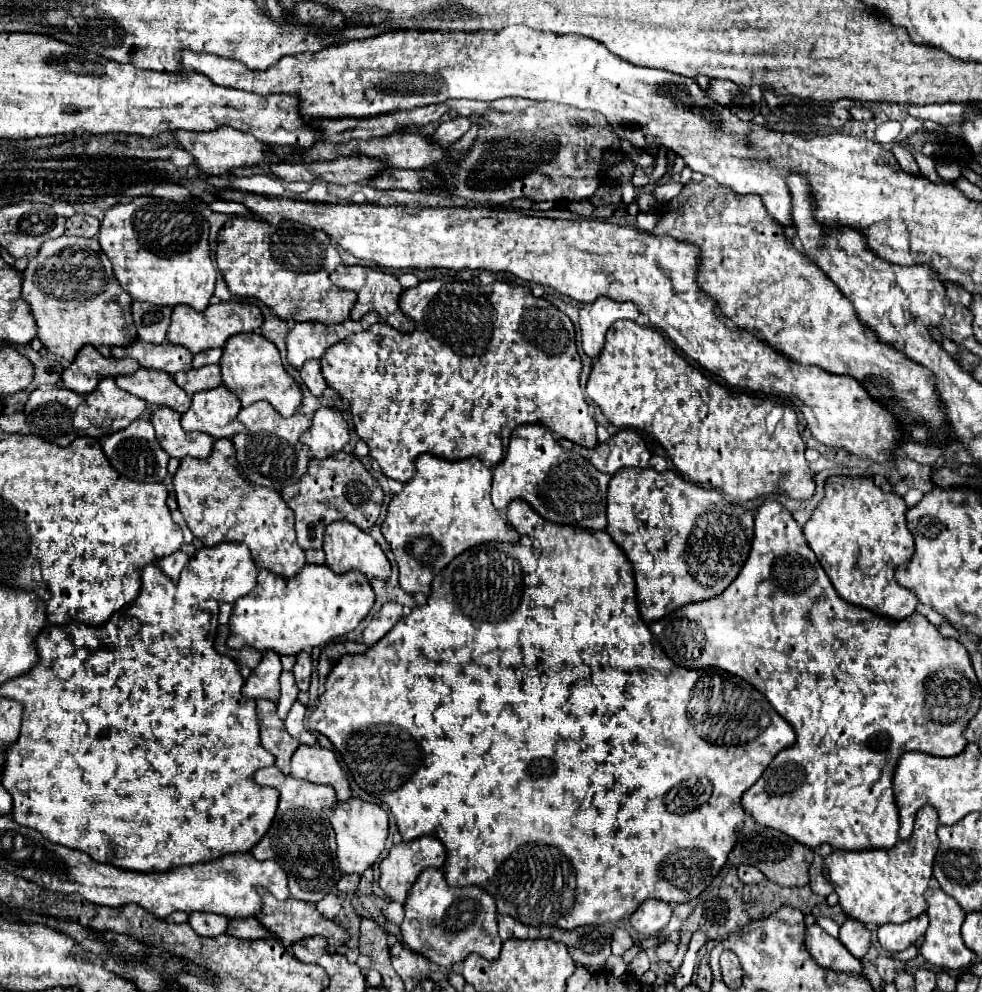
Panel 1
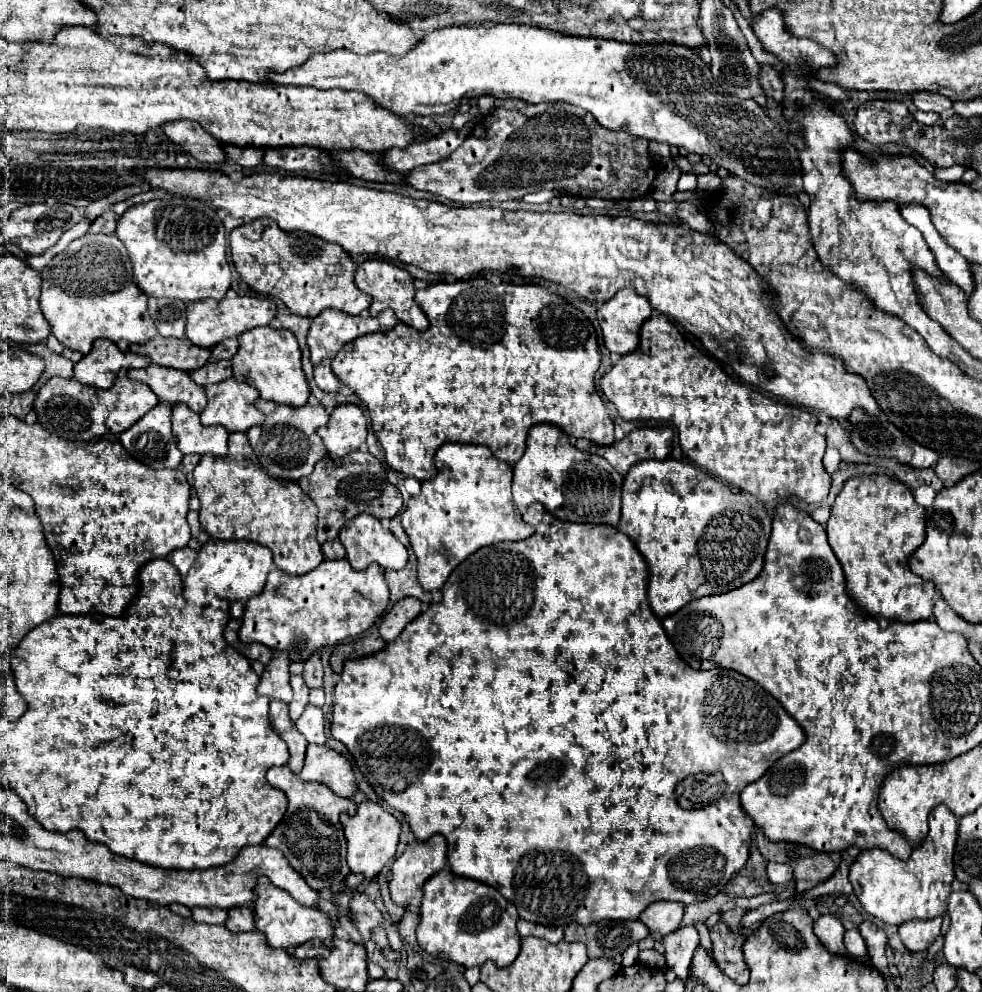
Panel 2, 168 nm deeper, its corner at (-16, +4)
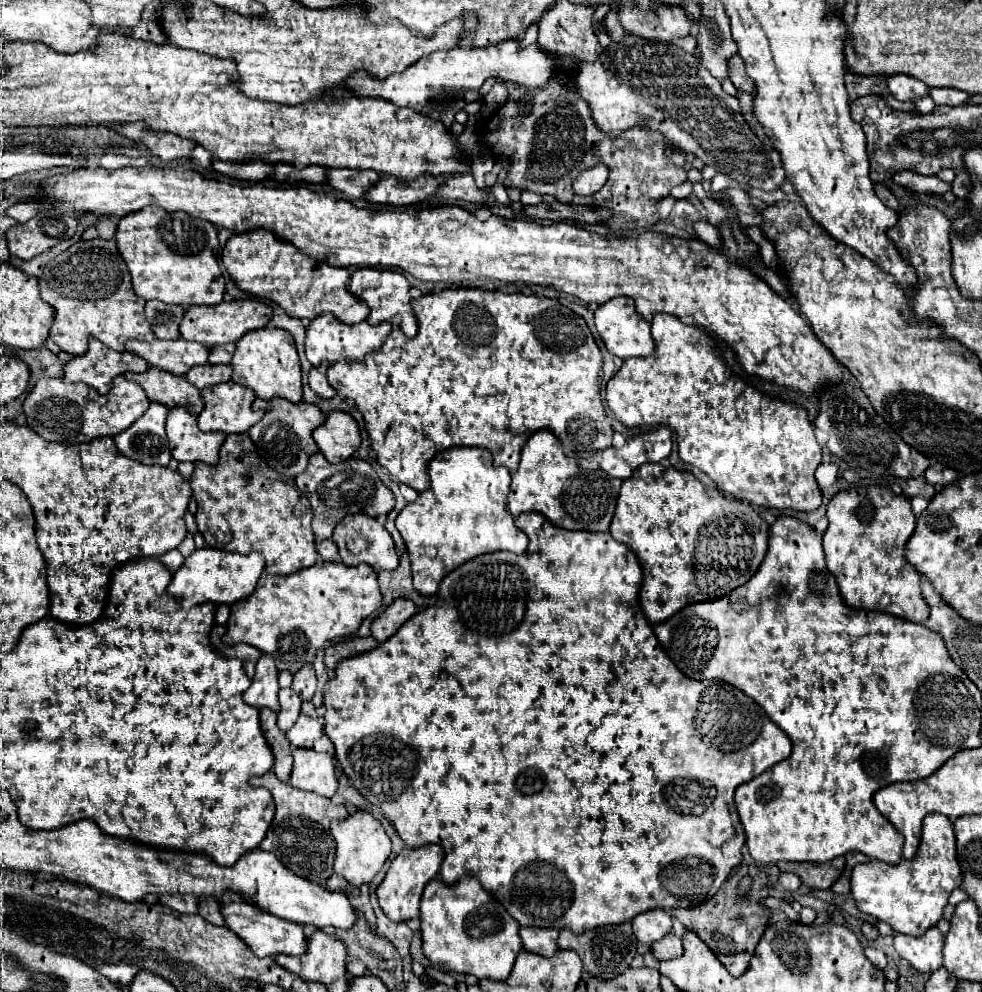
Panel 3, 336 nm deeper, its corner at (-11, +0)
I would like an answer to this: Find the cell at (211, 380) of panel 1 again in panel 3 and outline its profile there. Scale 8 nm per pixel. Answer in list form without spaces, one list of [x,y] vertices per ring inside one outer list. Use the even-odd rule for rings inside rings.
[[[201,364],[201,366],[193,366],[185,378],[197,386],[199,390],[219,384],[219,382],[227,382],[231,380],[231,366],[229,364]]]

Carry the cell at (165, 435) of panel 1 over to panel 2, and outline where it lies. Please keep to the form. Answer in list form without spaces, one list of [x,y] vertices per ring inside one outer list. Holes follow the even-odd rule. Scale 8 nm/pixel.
[[[184,404],[172,408],[172,430],[182,454],[228,454],[228,430],[224,426],[202,426],[200,416]]]

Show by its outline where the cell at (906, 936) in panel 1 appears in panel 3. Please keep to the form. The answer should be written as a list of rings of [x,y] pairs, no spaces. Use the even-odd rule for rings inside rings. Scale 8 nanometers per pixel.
[[[939,928],[927,930],[923,936],[905,936],[895,934],[895,950],[901,958],[905,958],[917,972],[935,972],[941,968],[943,958],[943,940],[945,936]]]

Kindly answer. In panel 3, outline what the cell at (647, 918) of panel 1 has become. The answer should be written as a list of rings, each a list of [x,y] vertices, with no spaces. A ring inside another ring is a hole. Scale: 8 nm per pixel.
[[[649,910],[633,918],[633,934],[641,944],[653,944],[671,932],[667,910]]]

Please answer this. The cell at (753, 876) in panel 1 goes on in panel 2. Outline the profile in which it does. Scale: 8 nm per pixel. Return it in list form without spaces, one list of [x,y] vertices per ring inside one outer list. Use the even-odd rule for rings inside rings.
[[[768,862],[766,874],[772,884],[788,884],[792,880],[792,870],[786,864],[778,864],[778,862]]]

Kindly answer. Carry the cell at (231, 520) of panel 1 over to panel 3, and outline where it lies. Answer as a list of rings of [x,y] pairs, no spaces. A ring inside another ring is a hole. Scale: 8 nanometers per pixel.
[[[231,434],[225,440],[225,454],[219,456],[219,464],[209,466],[203,462],[195,462],[195,470],[191,474],[191,490],[197,500],[197,526],[203,534],[207,546],[237,554],[249,554],[259,552],[265,556],[265,574],[279,574],[287,576],[301,568],[309,568],[317,562],[317,550],[315,550],[315,538],[311,530],[311,518],[313,510],[303,494],[293,482],[289,482],[285,476],[275,474],[275,470],[267,468],[263,458],[259,456],[255,444],[251,442],[249,434]]]

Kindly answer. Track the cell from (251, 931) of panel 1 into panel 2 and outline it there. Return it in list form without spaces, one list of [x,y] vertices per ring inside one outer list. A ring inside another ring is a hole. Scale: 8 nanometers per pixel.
[[[240,906],[228,910],[228,920],[226,928],[232,928],[234,932],[252,932],[256,926],[252,926],[252,908],[250,906]]]

